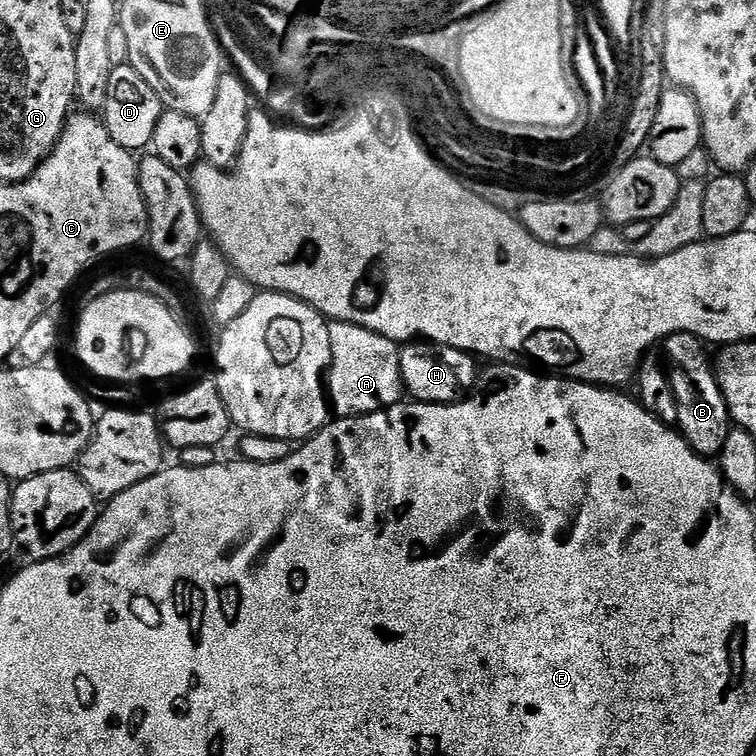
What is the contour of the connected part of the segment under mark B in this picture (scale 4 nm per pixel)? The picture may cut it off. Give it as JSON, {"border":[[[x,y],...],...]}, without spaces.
{"border":[[[679,332],[667,336],[662,342],[663,348],[669,384],[677,402],[675,427],[684,441],[695,450],[697,456],[719,457],[728,433],[732,431],[734,425],[720,383],[716,380],[714,364],[710,356],[708,360],[709,349],[705,341],[699,340],[693,332]]]}

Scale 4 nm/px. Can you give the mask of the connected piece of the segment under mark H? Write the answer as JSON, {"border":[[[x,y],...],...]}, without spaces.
{"border":[[[409,342],[400,348],[400,373],[404,391],[421,404],[454,404],[465,399],[478,379],[477,361],[471,352],[463,352],[448,344]]]}

